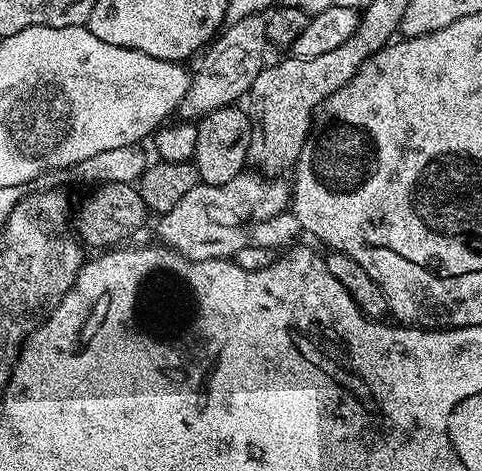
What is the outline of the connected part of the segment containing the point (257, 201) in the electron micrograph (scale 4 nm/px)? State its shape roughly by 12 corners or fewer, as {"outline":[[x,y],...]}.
{"outline":[[285,178],[200,181],[157,220],[161,246],[230,259],[292,203]]}

